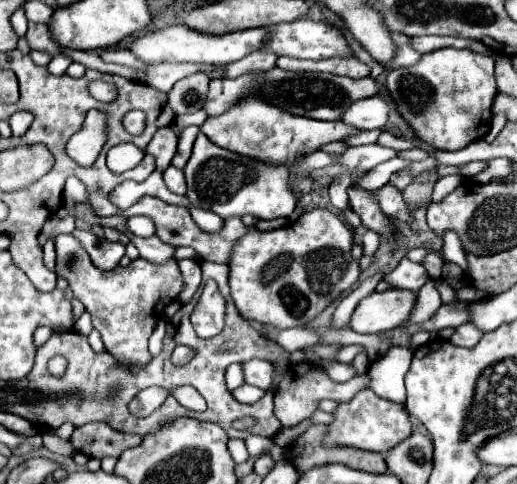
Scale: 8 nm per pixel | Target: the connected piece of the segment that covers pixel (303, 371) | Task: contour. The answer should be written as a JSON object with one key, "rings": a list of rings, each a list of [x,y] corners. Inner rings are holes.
{"rings":[[[290,363],[286,367],[286,373],[282,377],[282,383],[278,385],[274,393],[274,415],[280,419],[282,427],[294,427],[296,423],[308,419],[322,399],[334,399],[340,403],[346,403],[352,399],[360,389],[368,387],[368,375],[355,376],[344,383],[334,383],[328,379],[328,375],[322,371],[322,367],[314,363]]]}

